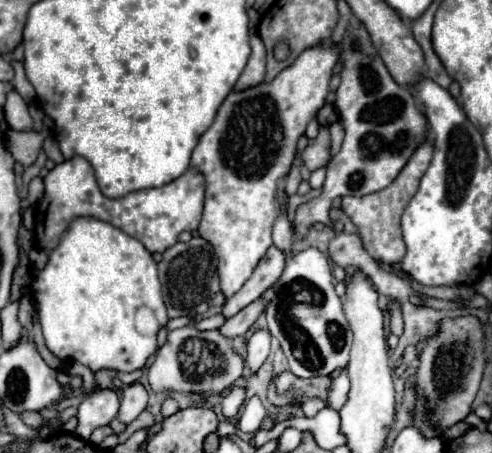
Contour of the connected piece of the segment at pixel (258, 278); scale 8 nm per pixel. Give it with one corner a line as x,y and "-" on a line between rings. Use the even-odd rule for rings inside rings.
271,246
267,254
259,260
253,276
245,282
245,286
231,300
225,302
223,316
231,318
239,310
249,306
253,300
257,300
267,288
275,284
275,280
279,280
279,276
283,274
283,268
285,268
285,252

